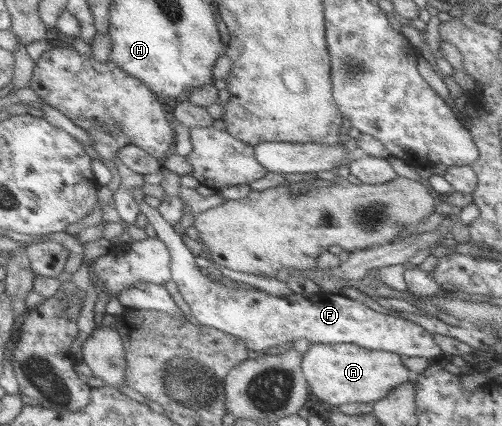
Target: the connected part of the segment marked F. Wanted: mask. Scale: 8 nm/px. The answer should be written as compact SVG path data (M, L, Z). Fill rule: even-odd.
M140 188L132 192L132 199L139 212L154 230L154 236L164 243L169 254L170 281L178 288L178 294L188 306L191 318L201 327L218 330L241 340L247 350L259 353L271 352L281 344L295 340L308 340L308 344L347 344L368 350L394 353L399 357L418 356L433 359L442 356L441 350L433 341L432 335L417 323L394 315L376 312L360 302L330 292L320 292L314 296L292 293L289 297L270 296L256 290L234 290L210 282L202 276L194 262L193 252L186 249L180 235L158 215L155 208L144 203Z

